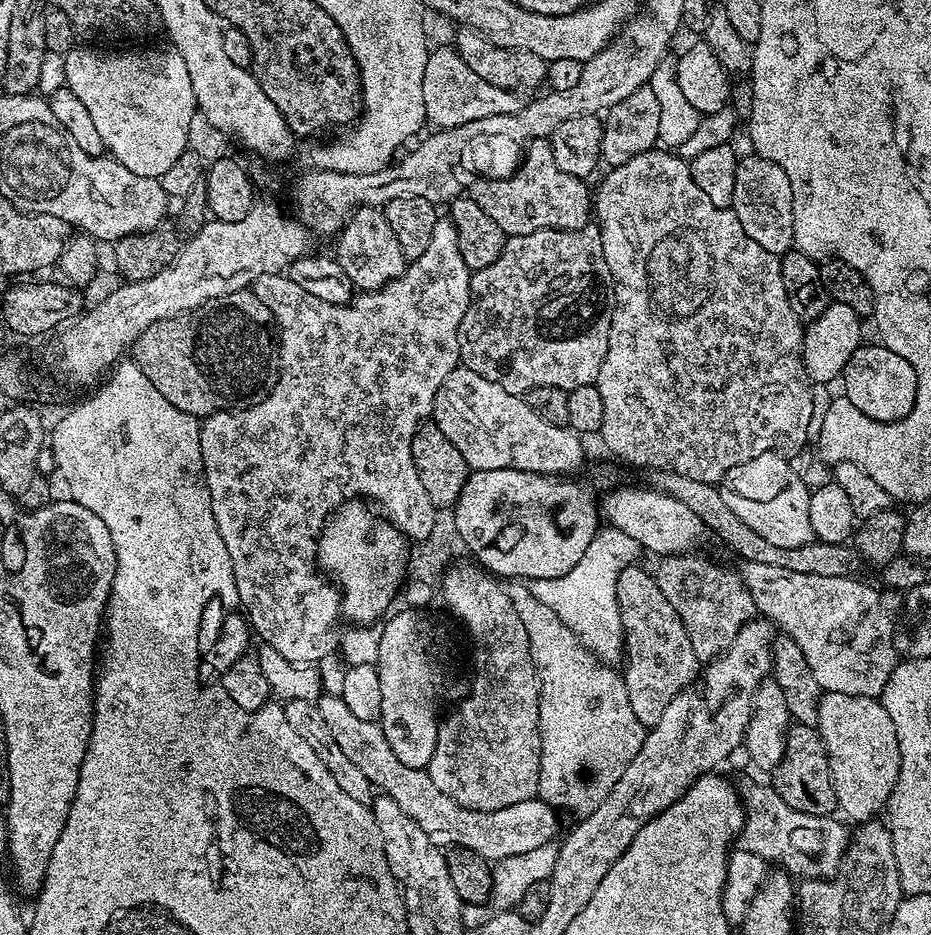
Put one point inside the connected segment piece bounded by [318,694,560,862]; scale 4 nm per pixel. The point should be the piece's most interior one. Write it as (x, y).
(515, 830)

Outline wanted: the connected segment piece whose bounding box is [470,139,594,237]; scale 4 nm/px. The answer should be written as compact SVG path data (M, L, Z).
M547 139L533 140L526 149L526 155L516 173L505 180L480 178L475 181L476 189L470 192L473 200L502 226L505 237L534 234L534 230L557 228L574 230L589 223L594 200L583 179L558 170L554 162L552 145Z

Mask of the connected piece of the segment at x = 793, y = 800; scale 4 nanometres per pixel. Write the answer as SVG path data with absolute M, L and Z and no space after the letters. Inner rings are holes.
M793 723L788 733L784 735L784 741L786 750L782 754L782 762L770 776L770 783L778 790L782 802L786 802L786 806L794 810L802 810L802 814L832 816L837 811L838 805L828 755L819 731L805 724Z

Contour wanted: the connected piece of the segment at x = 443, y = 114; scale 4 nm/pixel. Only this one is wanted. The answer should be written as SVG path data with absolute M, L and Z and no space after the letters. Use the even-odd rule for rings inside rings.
M433 47L428 54L426 70L422 79L423 101L427 119L440 130L461 128L464 124L474 122L478 118L497 116L498 114L510 114L518 112L522 107L515 91L499 88L486 78L478 78L470 66L462 62L462 58L456 52L455 47Z

